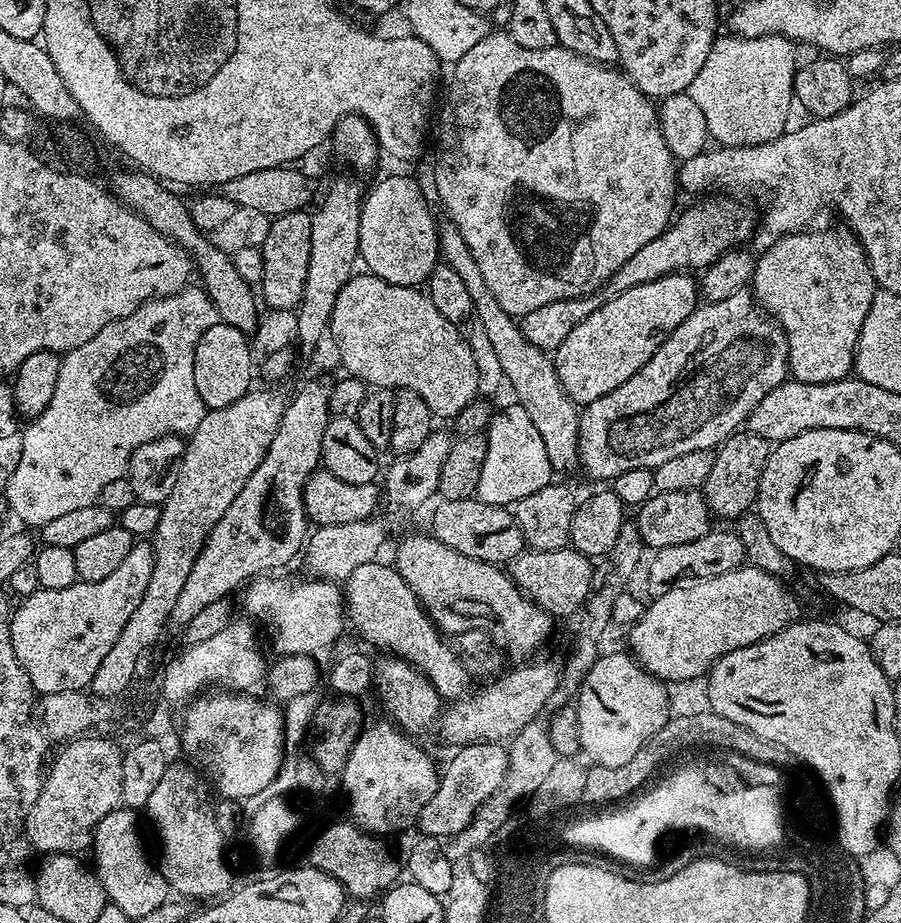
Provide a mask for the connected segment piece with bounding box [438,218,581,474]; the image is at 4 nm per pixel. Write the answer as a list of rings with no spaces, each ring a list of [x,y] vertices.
[[[444,218],[438,224],[439,255],[443,263],[449,264],[462,277],[470,298],[474,298],[474,316],[480,319],[480,328],[504,371],[510,387],[516,391],[515,399],[530,414],[534,428],[542,434],[542,442],[546,445],[546,458],[550,458],[553,473],[568,472],[580,462],[580,414],[581,409],[568,397],[568,392],[556,373],[553,357],[547,352],[538,350],[534,342],[530,342],[520,333],[519,323],[498,306],[498,298],[490,294],[490,286],[486,286],[486,278],[482,278],[482,270],[478,270],[478,262],[466,246],[466,238],[458,230],[451,219]]]

